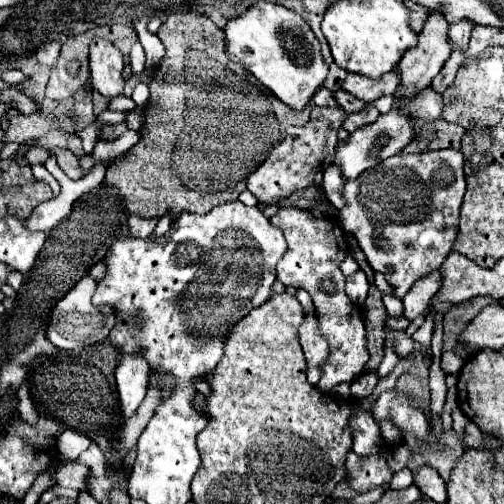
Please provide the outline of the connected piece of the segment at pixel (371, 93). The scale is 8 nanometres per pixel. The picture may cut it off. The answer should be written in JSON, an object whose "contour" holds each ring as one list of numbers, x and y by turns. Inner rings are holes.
{"contour":[[394,68,392,72,378,76,378,78,348,74,342,88,364,102,374,102,376,98,380,98,384,94,394,94,398,84,400,84,400,72,398,72,398,68]]}

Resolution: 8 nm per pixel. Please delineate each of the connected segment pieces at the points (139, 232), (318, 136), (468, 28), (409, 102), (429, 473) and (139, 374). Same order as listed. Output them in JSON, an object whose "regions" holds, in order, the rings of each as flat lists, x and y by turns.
{"regions":[[[130,216,130,234,136,238,146,238,154,232,158,224,158,218,138,218,138,216]],[[314,106,310,122,306,126,288,128,286,138,276,148,272,148,268,158,248,176,248,182,246,182,248,190,258,198,258,202,274,204,280,198,290,196,292,192,314,184,316,172,324,170,332,162,332,156,338,144,336,134,344,122,344,116,346,112,340,106,334,106,334,108]],[[458,20,458,22,454,22,454,24,450,24,450,30,448,30,448,34,452,36,452,44,454,44,454,48,464,48,466,44,468,44,468,36,470,36,470,32,472,32,472,28,474,28,476,24,472,24,472,20]],[[426,86,424,90,420,90,412,98,406,98,406,96,402,96,398,92,396,94,396,106,400,110,404,108,404,112,416,116,422,122,430,122,430,120,440,118,440,112,442,112,442,96,434,88,430,88,430,86]],[[422,464,414,470,414,483,424,496,436,503,446,502,447,500,447,483,432,466]],[[126,356,118,362,116,384,120,394,122,418,130,418,142,404,150,382,150,368,136,356]]]}

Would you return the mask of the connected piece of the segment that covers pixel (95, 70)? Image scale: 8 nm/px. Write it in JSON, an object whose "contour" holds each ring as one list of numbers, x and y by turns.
{"contour":[[94,38,90,44,90,76,94,78,92,88,106,98,122,94,122,68,124,54,122,50,104,38]]}

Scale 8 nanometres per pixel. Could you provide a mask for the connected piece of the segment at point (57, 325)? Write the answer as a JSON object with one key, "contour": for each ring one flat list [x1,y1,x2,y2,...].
{"contour":[[86,276,72,290,68,290,68,294,62,300,58,300,58,304,52,308,52,314,50,314,50,320,48,320,48,326,46,326,46,338,56,348,78,352,86,346,92,346,92,344,108,338,108,332,116,324,116,316,114,316,114,310,110,310,108,306,96,308,90,302,94,290,96,290,96,282]]}

